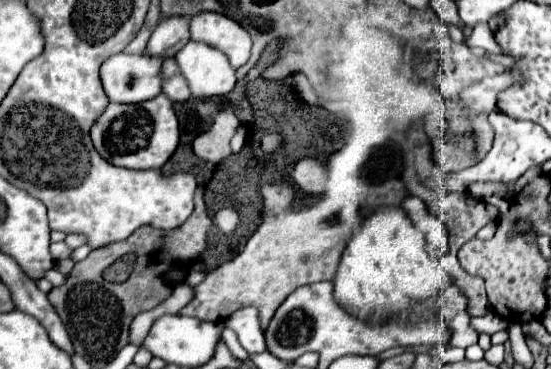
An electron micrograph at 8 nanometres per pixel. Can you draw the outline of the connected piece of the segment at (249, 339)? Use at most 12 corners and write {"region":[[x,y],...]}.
{"region":[[256,308],[237,311],[225,325],[249,353],[267,351]]}

